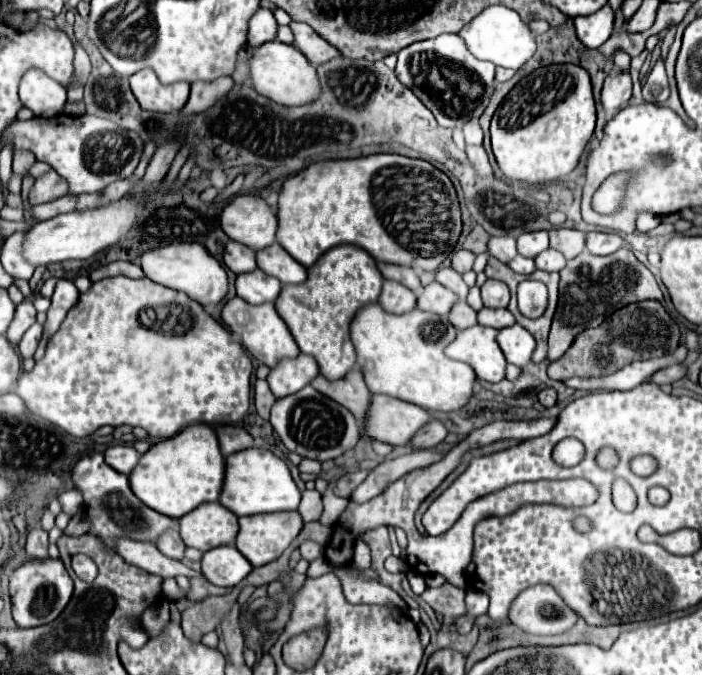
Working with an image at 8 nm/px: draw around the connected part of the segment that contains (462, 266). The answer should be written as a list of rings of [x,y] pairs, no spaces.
[[[459,249],[459,251],[455,251],[455,253],[453,253],[451,265],[453,265],[453,269],[457,269],[459,273],[471,271],[471,269],[473,269],[473,263],[475,263],[475,255],[473,255],[471,251]]]

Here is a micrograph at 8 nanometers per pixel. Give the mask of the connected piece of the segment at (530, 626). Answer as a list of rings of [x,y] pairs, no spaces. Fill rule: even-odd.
[[[535,585],[519,593],[509,611],[509,621],[533,635],[559,635],[577,623],[579,615],[565,605],[551,585]]]

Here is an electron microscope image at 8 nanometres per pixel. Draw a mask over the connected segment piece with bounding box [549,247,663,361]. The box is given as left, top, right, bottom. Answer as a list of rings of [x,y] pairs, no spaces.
[[[623,247],[607,257],[597,257],[591,253],[581,253],[575,259],[567,261],[565,269],[559,273],[559,305],[553,317],[549,333],[549,361],[557,361],[571,347],[573,339],[589,329],[597,327],[617,309],[645,301],[645,299],[663,299],[663,293],[653,277],[653,273],[633,255],[631,249]]]

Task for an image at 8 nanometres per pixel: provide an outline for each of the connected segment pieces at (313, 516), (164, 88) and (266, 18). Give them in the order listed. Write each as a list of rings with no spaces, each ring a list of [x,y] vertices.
[[[303,491],[303,499],[299,505],[299,515],[303,521],[317,521],[319,515],[323,513],[323,503],[321,503],[321,493],[319,491]]]
[[[141,69],[129,77],[131,91],[135,93],[141,109],[157,113],[181,111],[189,97],[189,83],[177,81],[173,85],[163,85],[153,69]]]
[[[259,7],[255,11],[255,15],[249,19],[249,35],[247,35],[247,43],[251,47],[257,47],[261,43],[273,41],[277,35],[277,21],[273,17],[273,13],[265,7]]]

